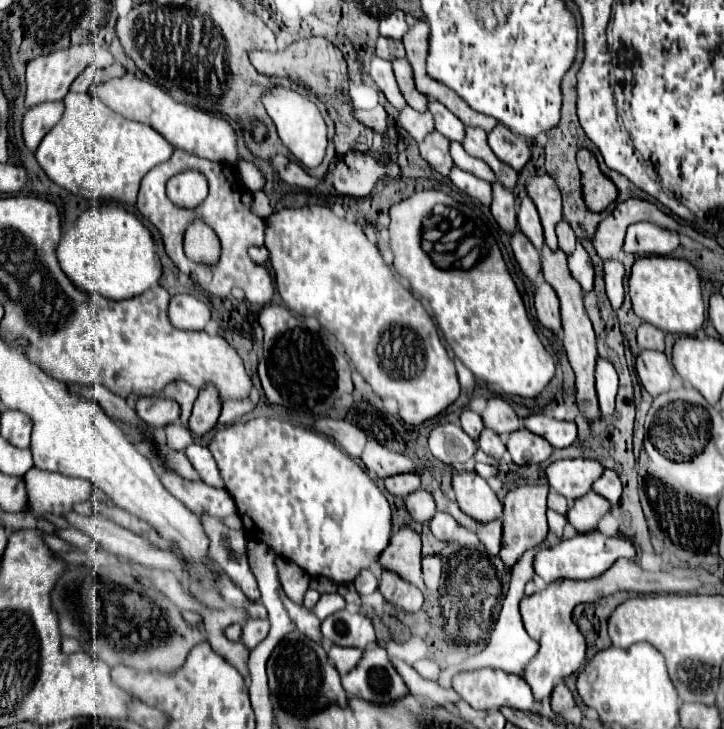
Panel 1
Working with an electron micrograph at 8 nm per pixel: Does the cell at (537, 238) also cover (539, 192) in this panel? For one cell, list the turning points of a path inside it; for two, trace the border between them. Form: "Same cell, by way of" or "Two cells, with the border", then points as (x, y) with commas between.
Two cells, with the border (528, 195), (538, 209), (545, 236), (545, 245)

